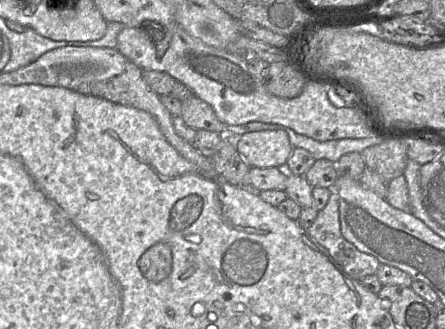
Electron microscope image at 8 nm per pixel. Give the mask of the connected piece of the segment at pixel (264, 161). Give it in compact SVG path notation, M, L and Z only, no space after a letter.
M279 129L245 133L235 139L235 147L250 167L283 169L294 149L288 134Z

